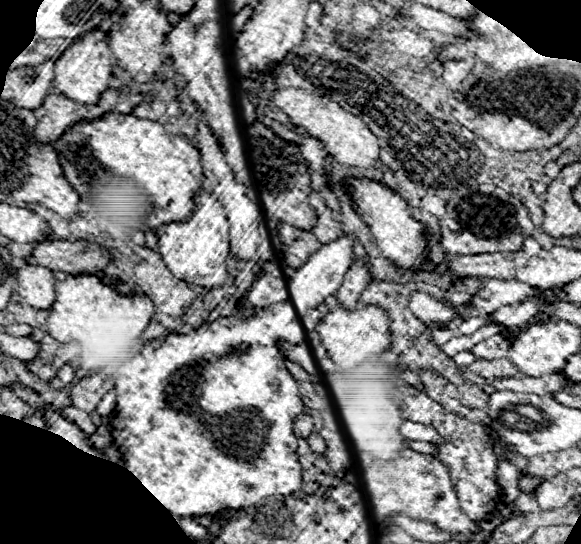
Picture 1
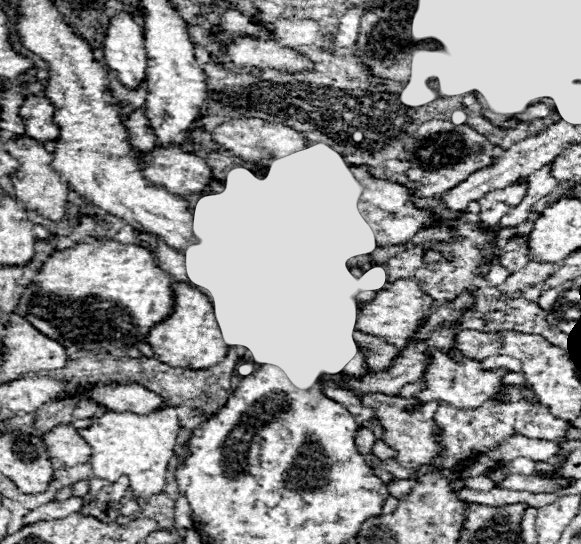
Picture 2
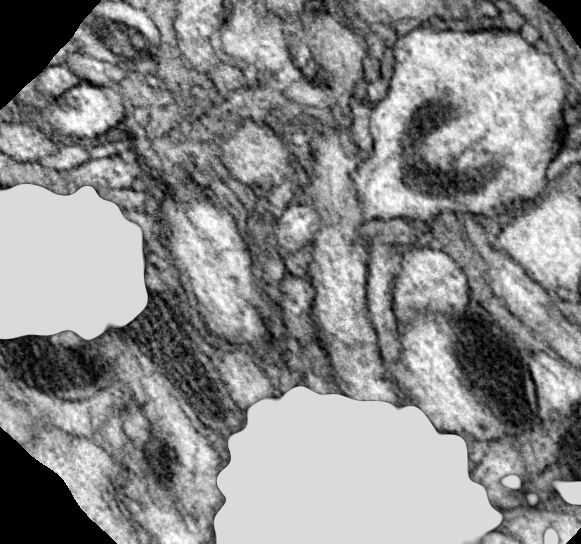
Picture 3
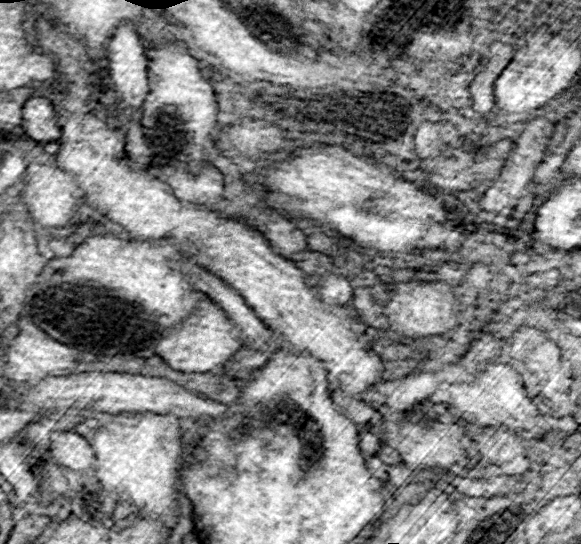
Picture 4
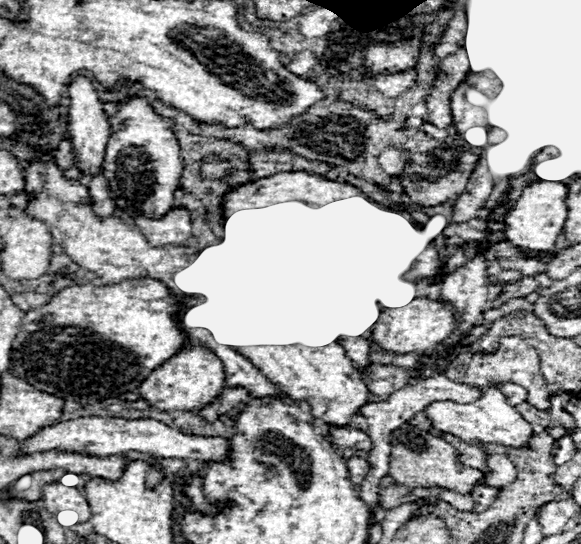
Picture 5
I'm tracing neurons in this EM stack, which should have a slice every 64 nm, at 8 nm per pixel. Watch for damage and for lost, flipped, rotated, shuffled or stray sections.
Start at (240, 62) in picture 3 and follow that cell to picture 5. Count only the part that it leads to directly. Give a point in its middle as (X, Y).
(491, 420)

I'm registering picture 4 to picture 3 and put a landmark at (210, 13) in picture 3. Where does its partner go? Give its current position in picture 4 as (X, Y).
(540, 381)

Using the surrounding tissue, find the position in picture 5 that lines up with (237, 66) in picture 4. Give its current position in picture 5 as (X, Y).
(194, 102)

